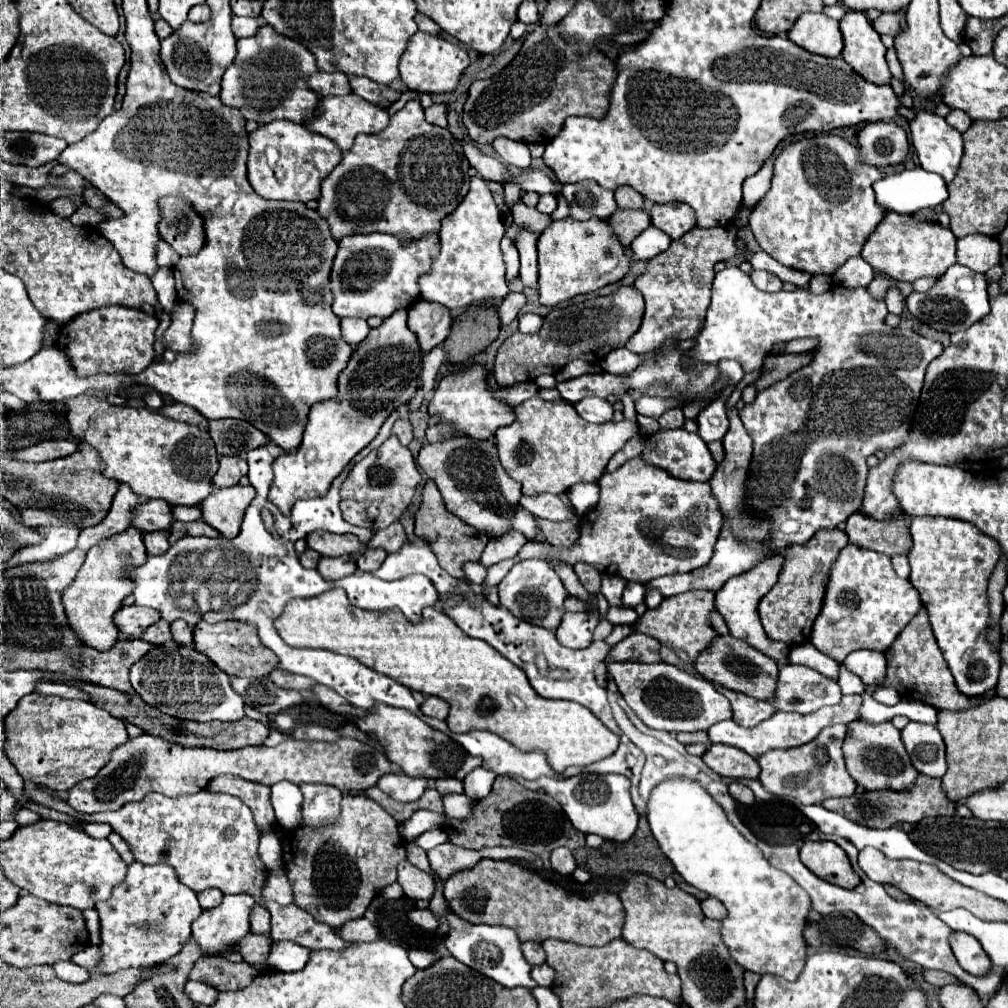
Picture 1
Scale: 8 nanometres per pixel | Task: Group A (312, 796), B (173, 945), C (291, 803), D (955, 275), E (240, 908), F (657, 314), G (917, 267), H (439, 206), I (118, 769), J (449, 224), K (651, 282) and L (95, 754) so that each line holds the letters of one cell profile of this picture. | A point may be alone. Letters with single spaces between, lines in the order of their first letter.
A
B
C
D
E
F K
G
H
I
J
L

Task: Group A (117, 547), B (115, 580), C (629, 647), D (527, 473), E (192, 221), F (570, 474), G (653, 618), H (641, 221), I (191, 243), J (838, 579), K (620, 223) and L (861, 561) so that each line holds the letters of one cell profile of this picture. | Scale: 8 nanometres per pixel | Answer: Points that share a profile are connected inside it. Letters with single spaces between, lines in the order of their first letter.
A B
C
D F
E I
G
H K
J L

